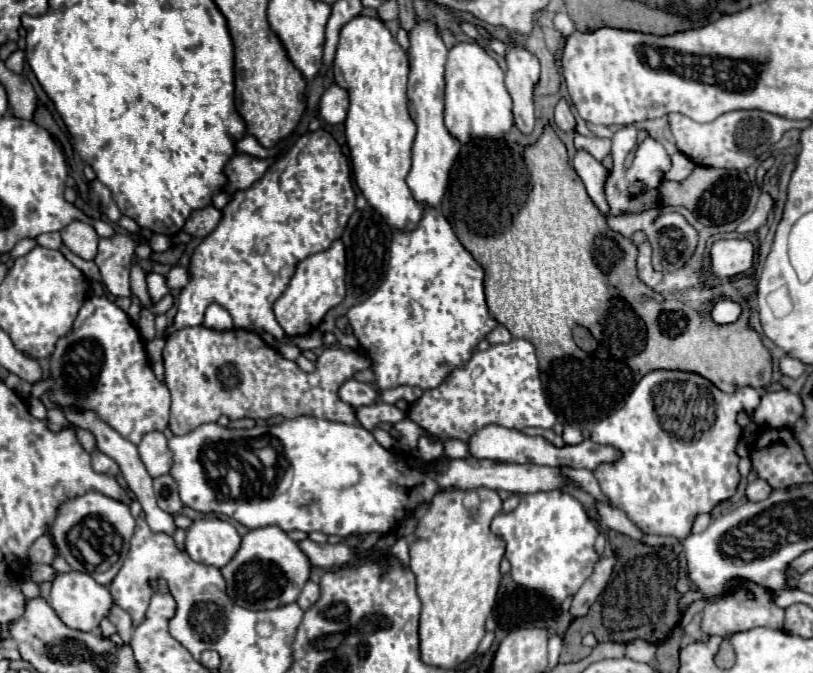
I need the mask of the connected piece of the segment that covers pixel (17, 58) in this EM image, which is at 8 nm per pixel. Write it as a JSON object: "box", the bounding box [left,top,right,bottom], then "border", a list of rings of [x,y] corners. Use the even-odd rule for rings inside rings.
{"box":[6,50,24,74],"border":[[[16,50],[8,60],[6,60],[6,68],[10,68],[14,74],[20,74],[24,68],[24,52]]]}

